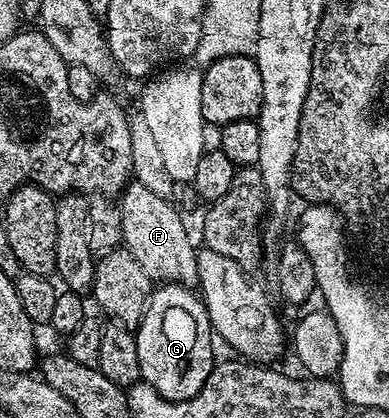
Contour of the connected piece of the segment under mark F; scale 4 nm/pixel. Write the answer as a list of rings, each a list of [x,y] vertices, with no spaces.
[[[131,181],[119,196],[119,206],[123,217],[124,250],[139,261],[139,266],[147,277],[161,283],[184,283],[193,285],[197,282],[197,253],[189,240],[189,231],[181,220],[181,215],[169,204],[170,200],[159,193],[151,193],[147,185]]]

